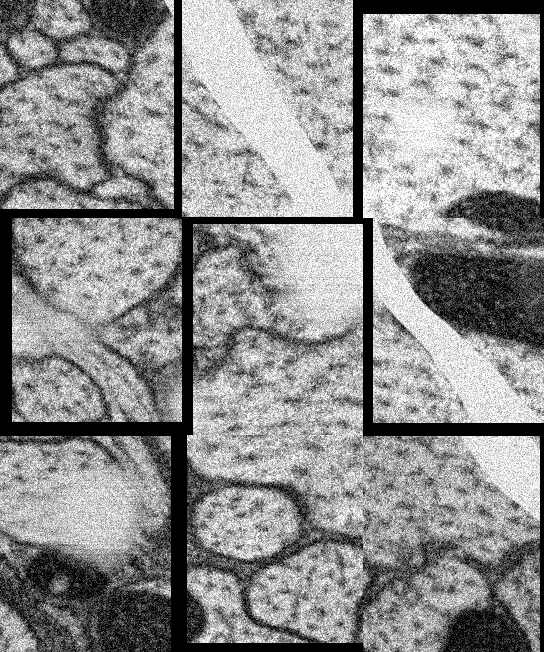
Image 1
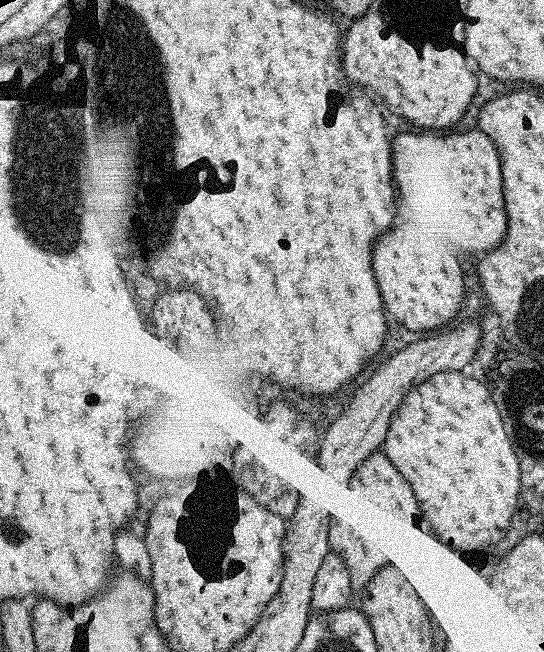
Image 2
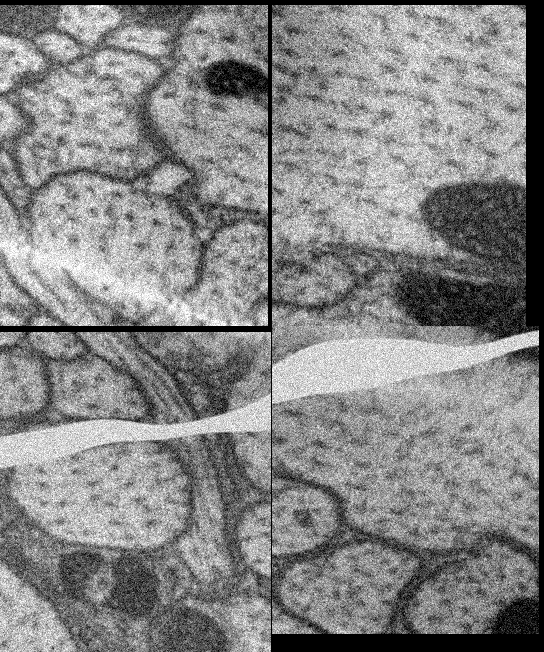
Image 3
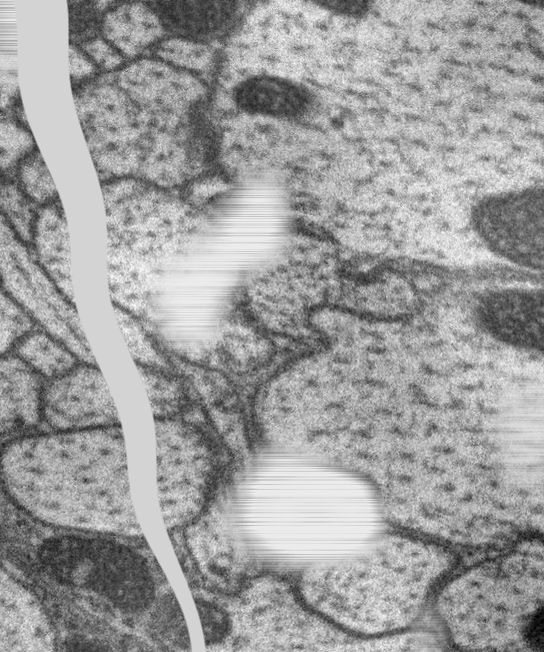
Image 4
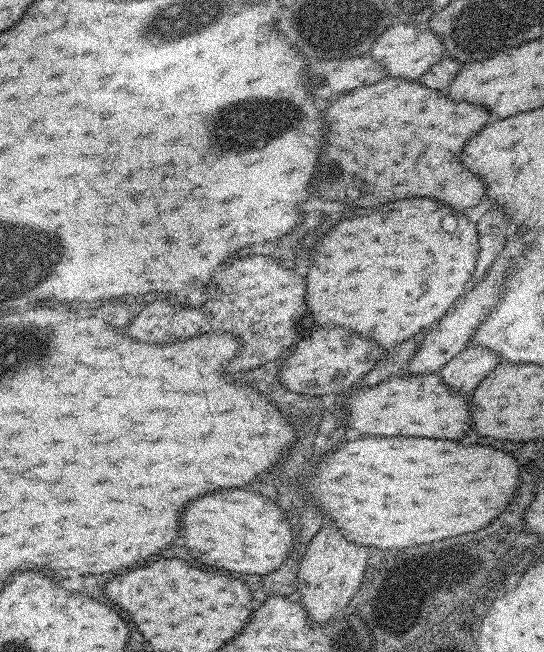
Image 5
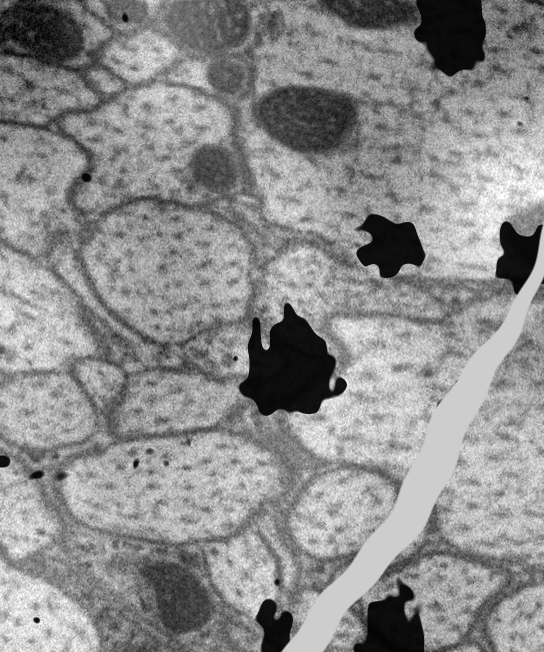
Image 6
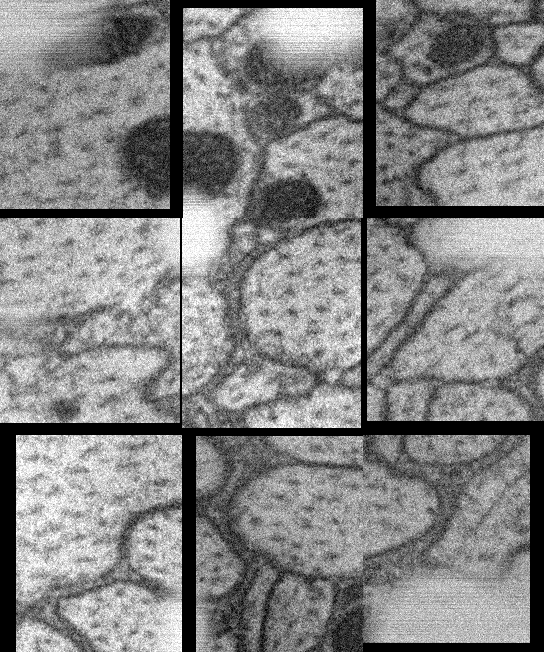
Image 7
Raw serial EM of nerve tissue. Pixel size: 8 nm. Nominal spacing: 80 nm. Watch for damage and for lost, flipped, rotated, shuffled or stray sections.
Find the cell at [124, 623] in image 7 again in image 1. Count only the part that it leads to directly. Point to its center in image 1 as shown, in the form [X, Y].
[320, 592]

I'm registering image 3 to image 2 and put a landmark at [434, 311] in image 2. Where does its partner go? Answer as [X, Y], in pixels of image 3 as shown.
[238, 538]

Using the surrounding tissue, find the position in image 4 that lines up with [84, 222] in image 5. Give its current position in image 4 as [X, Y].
[463, 196]

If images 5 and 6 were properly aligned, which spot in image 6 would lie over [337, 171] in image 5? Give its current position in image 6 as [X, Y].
[206, 167]

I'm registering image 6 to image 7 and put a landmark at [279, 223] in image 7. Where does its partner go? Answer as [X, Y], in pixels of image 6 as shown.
[229, 197]

